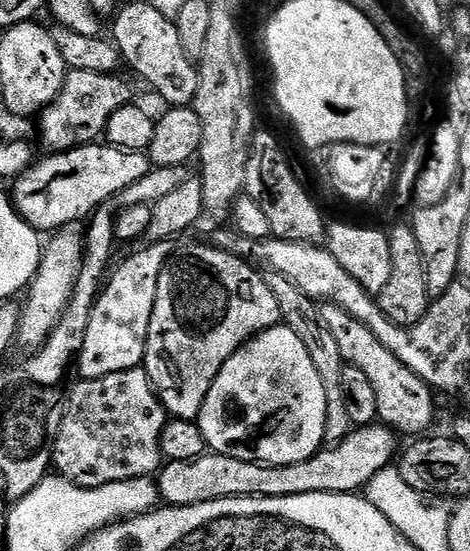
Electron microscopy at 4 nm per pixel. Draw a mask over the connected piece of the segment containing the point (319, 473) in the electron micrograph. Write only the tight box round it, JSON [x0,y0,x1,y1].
[158,424,397,506]

